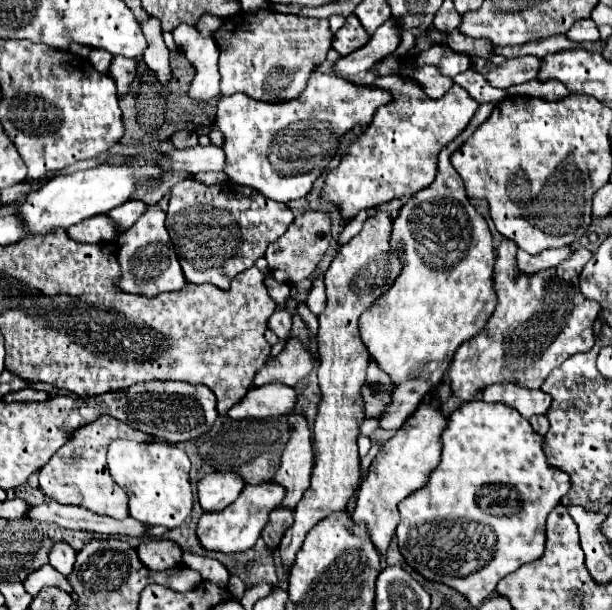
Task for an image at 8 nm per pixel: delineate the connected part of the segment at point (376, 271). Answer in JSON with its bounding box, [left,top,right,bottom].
[278,210,404,566]

